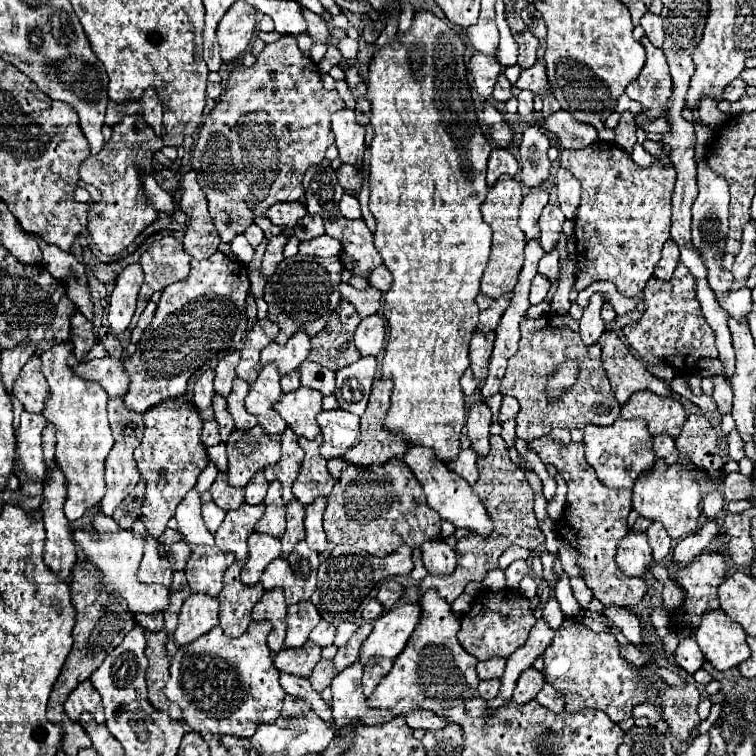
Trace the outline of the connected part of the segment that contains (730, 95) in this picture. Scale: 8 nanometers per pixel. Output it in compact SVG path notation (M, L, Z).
M735 78L725 90L723 90L723 98L727 98L729 102L739 100L745 96L745 82L741 78Z

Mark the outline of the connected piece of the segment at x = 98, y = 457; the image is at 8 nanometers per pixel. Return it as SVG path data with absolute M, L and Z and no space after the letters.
M57 344L41 356L41 372L49 382L49 396L45 400L43 416L55 428L55 464L61 468L67 480L65 516L69 520L81 518L91 506L105 496L103 464L113 444L111 426L107 420L107 392L99 384L83 382L73 374L67 364L67 356L73 350L71 344Z

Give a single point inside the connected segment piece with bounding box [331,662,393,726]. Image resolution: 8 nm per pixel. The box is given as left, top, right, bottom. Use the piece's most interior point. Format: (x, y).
(349, 705)

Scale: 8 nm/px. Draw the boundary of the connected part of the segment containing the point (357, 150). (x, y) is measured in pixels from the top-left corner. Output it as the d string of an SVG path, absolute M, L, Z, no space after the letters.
M349 108L335 112L331 120L331 130L335 134L335 146L339 148L339 160L343 164L359 166L365 154L365 130L355 120L355 112Z

